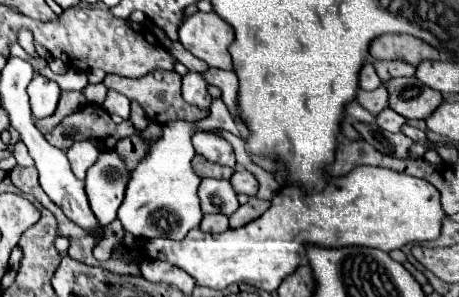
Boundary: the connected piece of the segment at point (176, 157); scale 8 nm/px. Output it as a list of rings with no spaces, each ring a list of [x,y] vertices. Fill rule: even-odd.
[[[220,97],[212,100],[208,119],[200,119],[200,121],[178,119],[162,125],[162,137],[152,145],[148,155],[130,173],[126,197],[118,209],[118,219],[128,233],[132,233],[138,239],[168,237],[168,239],[180,241],[190,229],[198,227],[202,219],[200,199],[196,195],[200,177],[192,171],[192,165],[190,165],[192,157],[196,155],[190,137],[198,129],[210,131],[210,129],[219,128],[230,131],[242,139],[246,137],[246,131],[232,121],[230,111]]]

